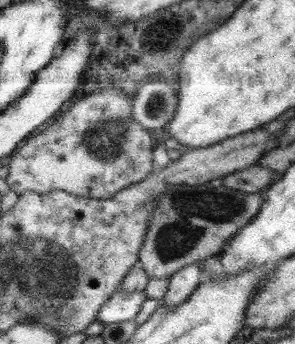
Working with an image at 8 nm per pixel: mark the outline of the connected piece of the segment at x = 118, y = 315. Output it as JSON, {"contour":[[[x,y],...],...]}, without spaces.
{"contour":[[[117,289],[100,306],[98,318],[105,325],[135,319],[146,299],[145,291],[132,291],[128,293],[128,291]]]}

